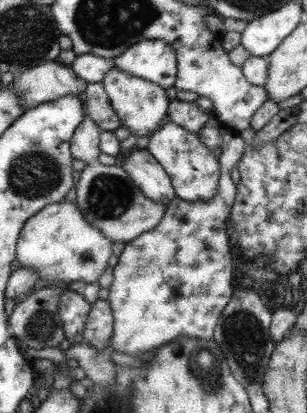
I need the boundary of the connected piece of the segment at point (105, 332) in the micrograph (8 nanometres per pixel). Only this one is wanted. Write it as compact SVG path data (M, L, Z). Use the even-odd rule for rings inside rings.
M107 300L92 303L92 311L88 317L87 327L84 329L84 339L91 347L104 350L110 346L114 332L114 315Z

